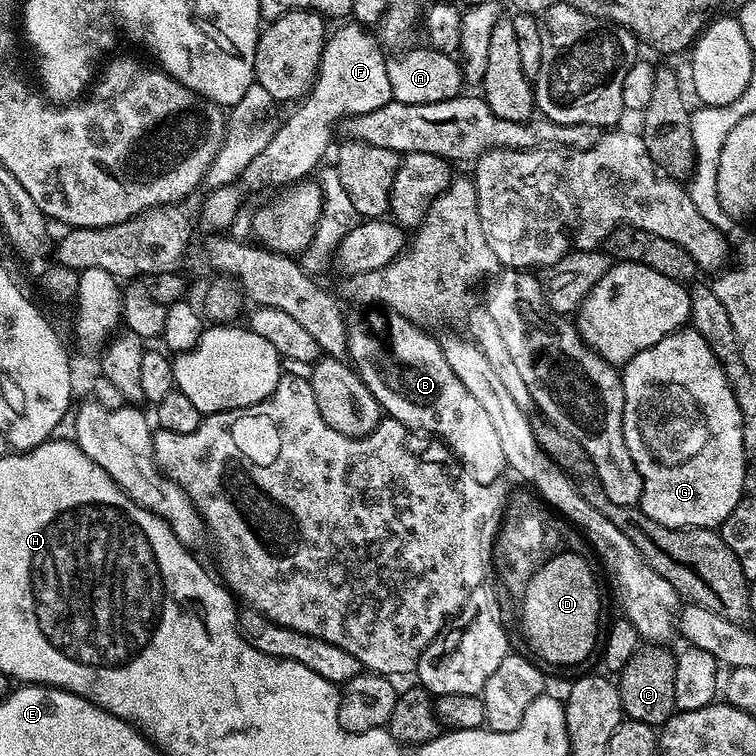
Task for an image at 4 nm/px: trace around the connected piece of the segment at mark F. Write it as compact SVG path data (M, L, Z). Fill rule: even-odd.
M348 20L339 26L325 40L312 91L295 107L297 109L290 118L279 125L264 152L245 169L244 174L254 185L264 184L269 178L303 179L300 177L306 175L314 162L320 161L325 154L337 122L372 113L392 100L388 62L384 60L385 53L377 37L357 20Z

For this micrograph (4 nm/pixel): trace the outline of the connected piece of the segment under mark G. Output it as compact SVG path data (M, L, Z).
M681 330L672 333L662 342L634 354L634 358L630 358L627 364L623 365L622 379L664 380L660 384L666 384L666 388L658 386L652 396L650 394L648 394L648 398L644 396L642 406L640 406L640 396L638 396L638 402L636 402L636 398L632 400L632 396L630 396L630 402L624 402L626 442L630 442L630 440L634 442L634 438L640 432L640 428L636 428L638 424L636 424L632 408L638 408L638 412L640 412L640 408L644 408L642 426L656 426L662 416L664 416L664 426L672 426L672 422L678 424L676 416L672 414L672 404L666 404L664 400L670 396L676 398L676 394L672 394L672 390L678 392L676 388L682 390L682 386L692 390L692 394L696 394L692 398L692 400L696 400L692 408L696 410L696 404L698 404L698 410L702 412L702 418L700 416L686 418L686 420L702 420L702 422L688 422L684 426L708 426L708 438L712 434L714 442L716 442L716 446L714 446L714 442L708 440L708 452L698 458L698 468L696 468L696 462L694 462L694 468L692 466L660 468L648 460L648 452L642 448L642 442L640 442L640 446L626 446L626 450L630 450L630 458L634 458L634 466L644 483L639 508L650 518L654 518L654 522L667 528L719 529L724 520L745 499L744 423L736 395L732 393L732 388L724 373L724 367L718 362L718 358L714 358L706 338L702 338L702 334L695 330Z

